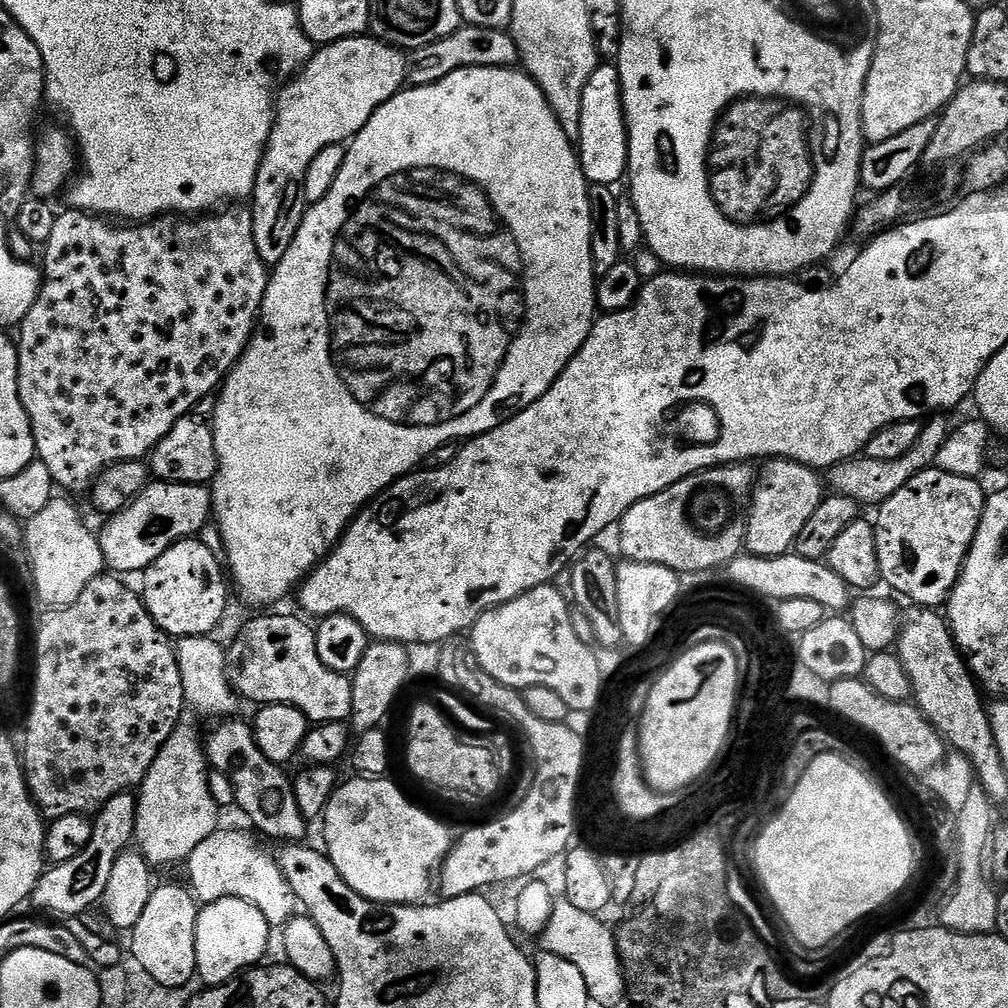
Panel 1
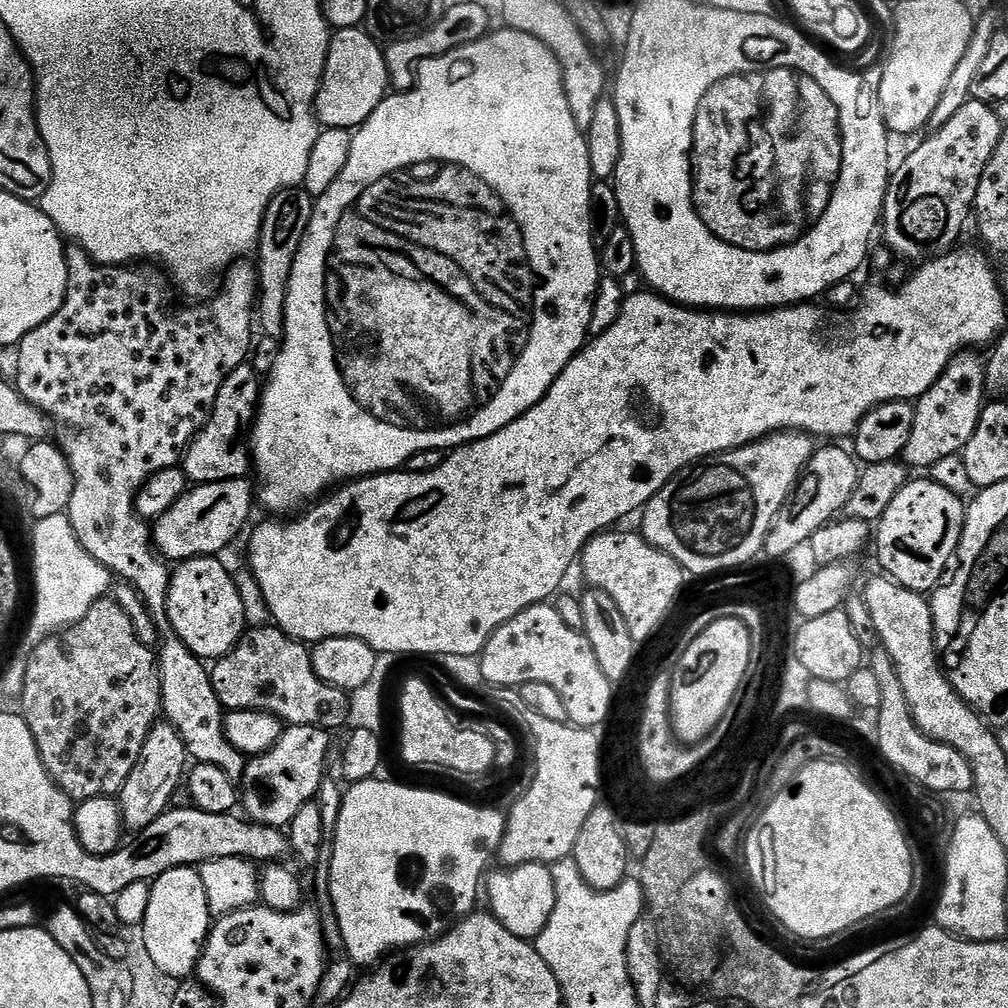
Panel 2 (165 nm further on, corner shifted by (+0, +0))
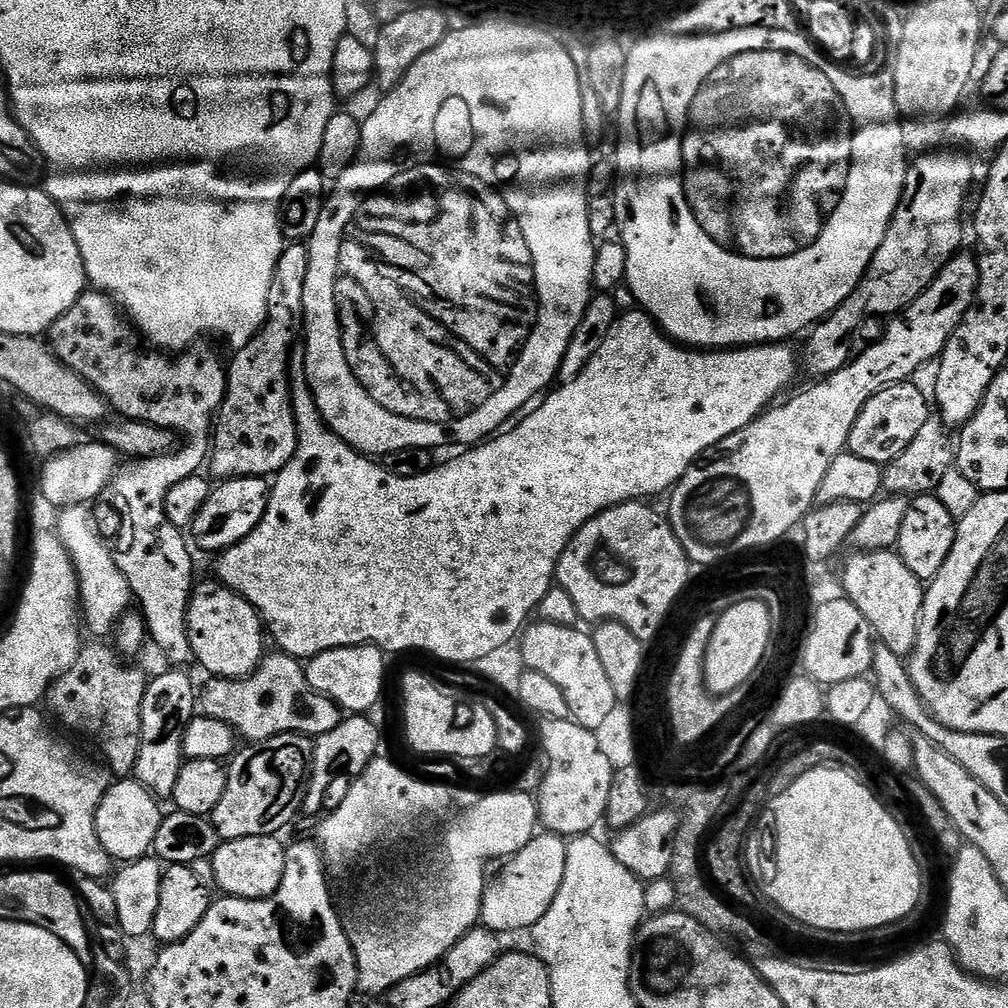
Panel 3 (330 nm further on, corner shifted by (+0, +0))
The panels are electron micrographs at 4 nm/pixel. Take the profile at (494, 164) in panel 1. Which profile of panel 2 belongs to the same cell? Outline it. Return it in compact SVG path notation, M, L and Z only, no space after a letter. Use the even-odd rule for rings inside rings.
M501 27L501 32L489 31L478 42L470 42L461 48L450 50L441 56L419 61L415 69L416 85L409 92L396 92L384 97L384 101L370 114L370 118L355 129L352 138L350 158L346 161L346 170L338 174L334 186L326 190L326 194L315 201L310 218L310 226L302 238L302 246L298 246L298 254L294 266L290 270L290 286L286 294L286 314L284 315L284 334L279 341L280 353L272 364L272 373L262 388L255 421L250 429L250 456L254 461L254 496L268 514L296 514L305 506L321 499L329 490L350 481L361 480L364 476L378 476L381 472L394 472L403 469L414 454L422 450L451 450L462 444L486 438L498 430L502 430L510 422L514 422L522 414L526 414L541 398L548 393L550 386L566 370L569 362L580 353L589 339L592 303L596 297L596 287L600 285L602 273L598 250L592 241L592 215L590 214L590 194L594 177L591 172L590 154L587 152L587 135L585 129L574 122L574 114L570 114L570 102L564 89L564 75L560 63L554 54L538 38L513 28Z

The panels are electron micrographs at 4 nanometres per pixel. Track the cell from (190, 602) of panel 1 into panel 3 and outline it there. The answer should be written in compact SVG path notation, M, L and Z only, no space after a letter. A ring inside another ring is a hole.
M219 582L204 584L201 588L199 585L193 591L192 599L188 601L188 637L196 655L195 663L201 664L209 672L209 677L242 680L245 676L251 676L266 655L263 635L265 636L265 633L262 631L260 613L249 600L245 600L238 593L230 591Z

